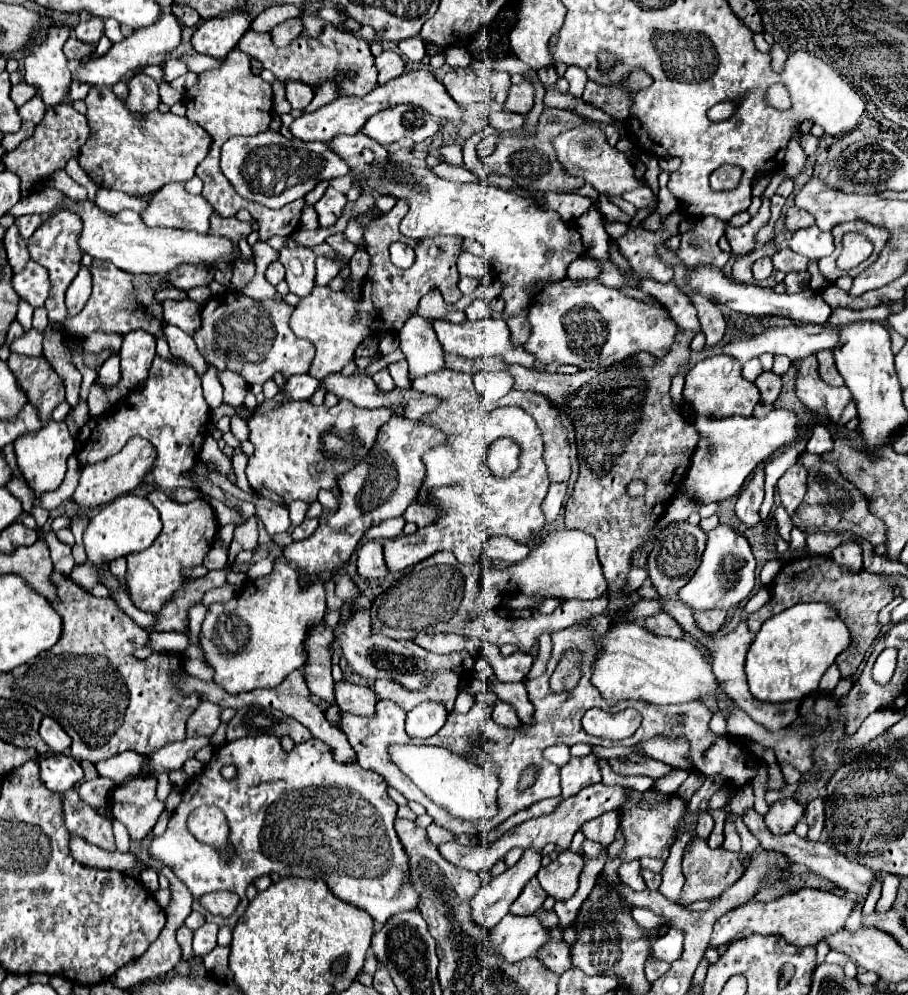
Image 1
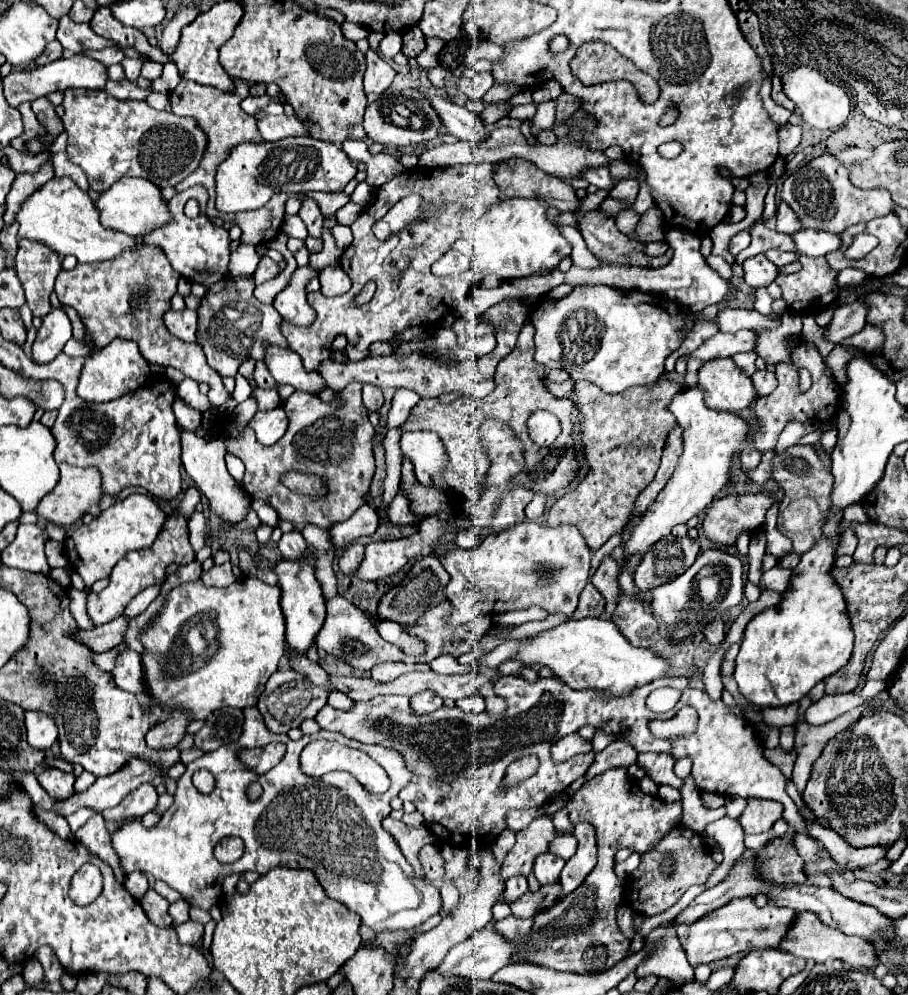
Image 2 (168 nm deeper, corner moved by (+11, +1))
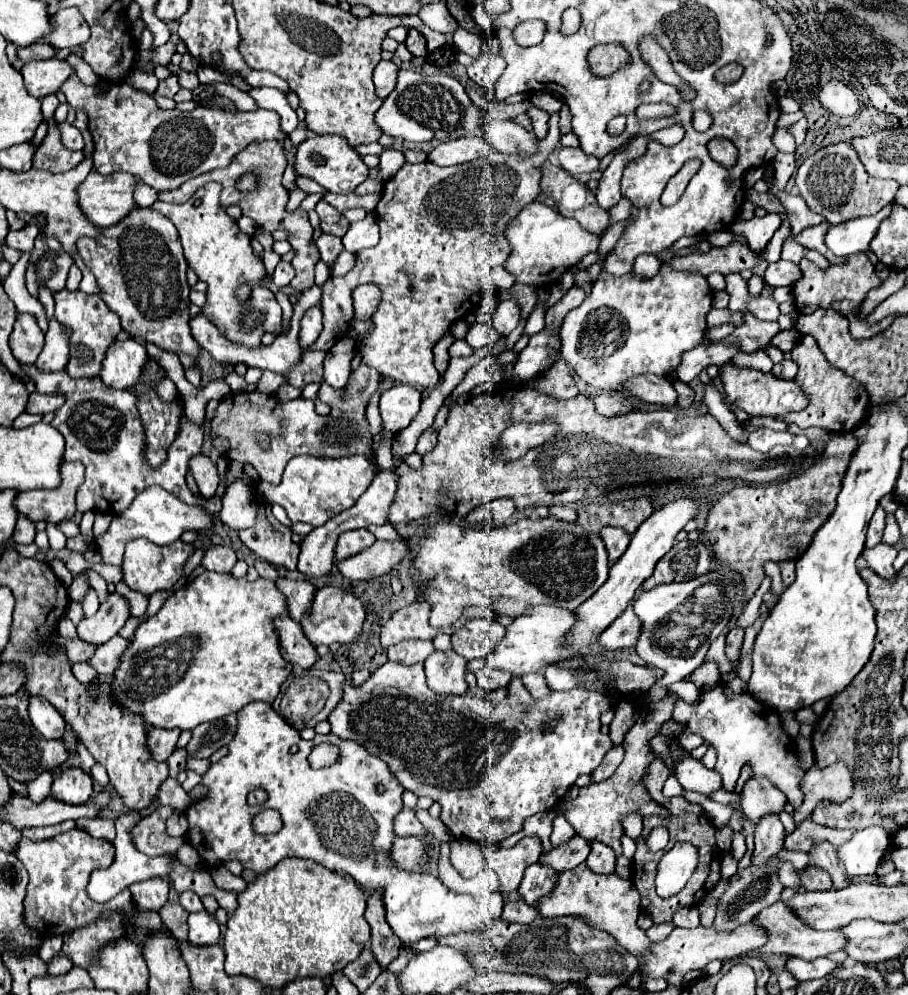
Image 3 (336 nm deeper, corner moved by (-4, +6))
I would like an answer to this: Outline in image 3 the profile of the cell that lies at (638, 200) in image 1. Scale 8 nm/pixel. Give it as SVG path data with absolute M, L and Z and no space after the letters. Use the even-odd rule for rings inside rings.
M559 146L557 160L563 166L563 170L567 170L573 176L579 174L579 172L599 170L599 160L593 158L593 156L583 154L581 148L565 148L565 146Z

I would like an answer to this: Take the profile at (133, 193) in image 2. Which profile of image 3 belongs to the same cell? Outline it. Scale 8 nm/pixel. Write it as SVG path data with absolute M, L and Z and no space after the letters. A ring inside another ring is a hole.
M89 172L89 176L77 188L81 212L95 226L111 226L111 224L117 224L119 220L123 220L123 216L127 216L127 212L131 212L135 208L135 202L133 202L135 182L137 180L133 176L127 176L123 172L121 174L115 172L115 174L109 174L109 176L103 176L99 172Z

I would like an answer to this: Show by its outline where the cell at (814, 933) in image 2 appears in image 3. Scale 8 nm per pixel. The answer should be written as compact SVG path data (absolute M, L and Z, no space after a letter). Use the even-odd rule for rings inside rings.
M777 902L773 906L763 908L753 918L753 924L767 932L767 942L757 950L761 954L787 954L787 956L797 956L797 958L803 958L803 960L815 960L819 956L827 956L831 952L841 950L843 944L845 944L841 932L837 932L837 930L819 932L819 930L813 930L813 928L807 928L783 902Z

